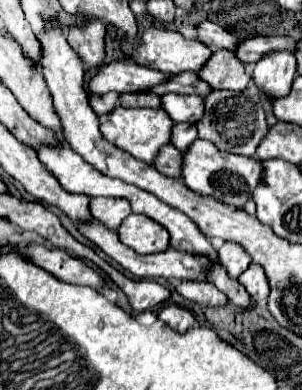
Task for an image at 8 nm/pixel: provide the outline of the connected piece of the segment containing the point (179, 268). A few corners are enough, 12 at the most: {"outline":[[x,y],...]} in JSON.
{"outline":[[78,222],[82,236],[138,278],[202,280],[192,254],[168,248],[136,254],[98,222]]}

